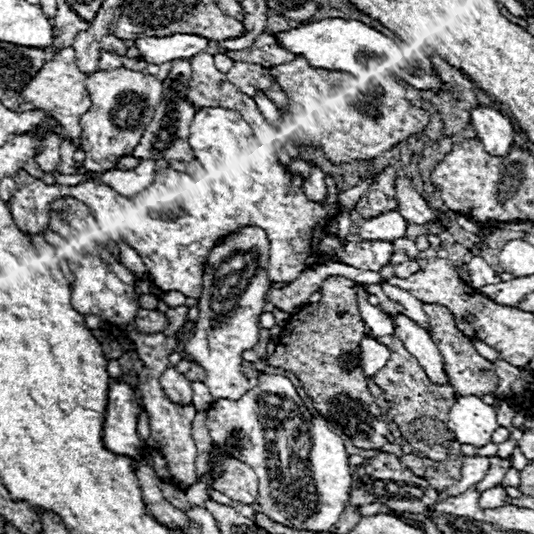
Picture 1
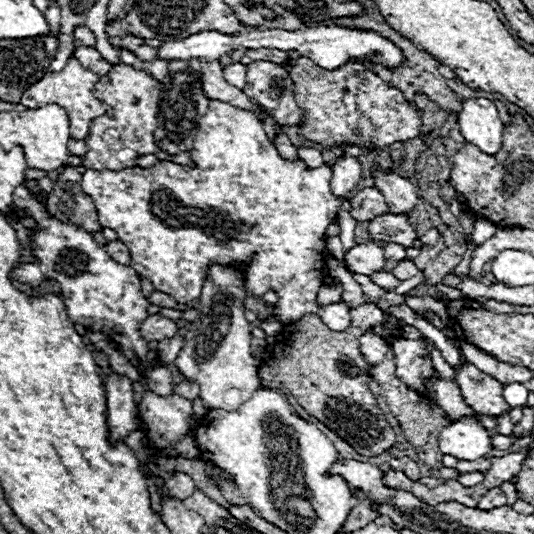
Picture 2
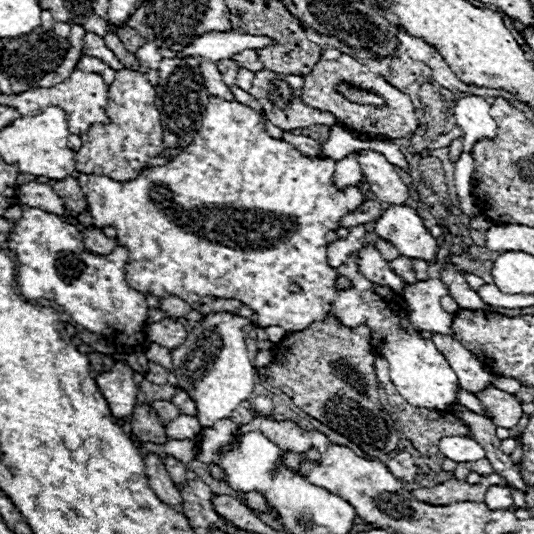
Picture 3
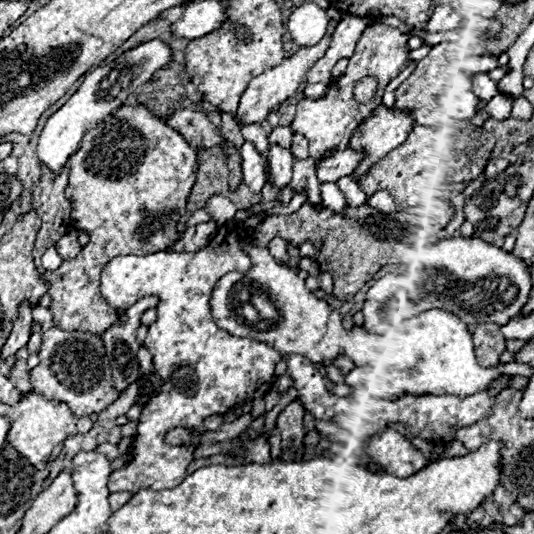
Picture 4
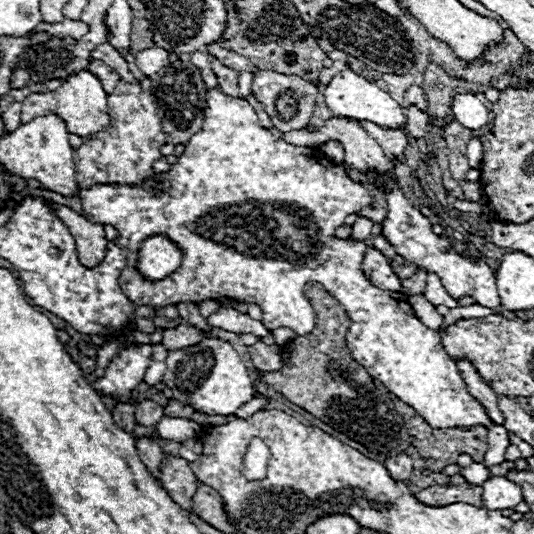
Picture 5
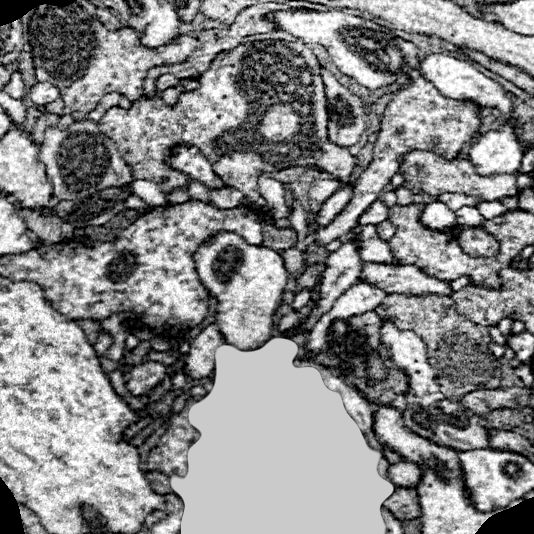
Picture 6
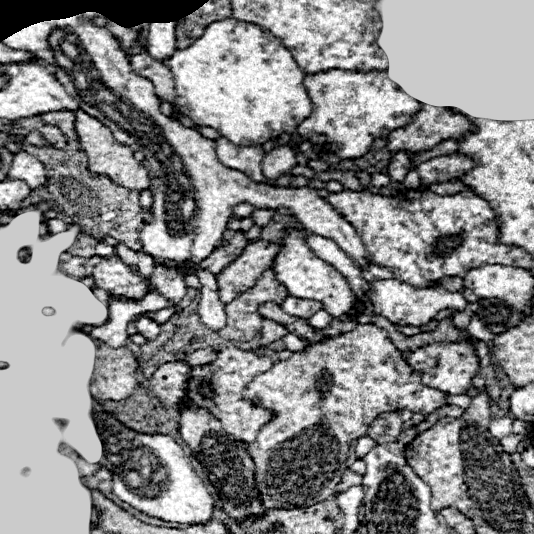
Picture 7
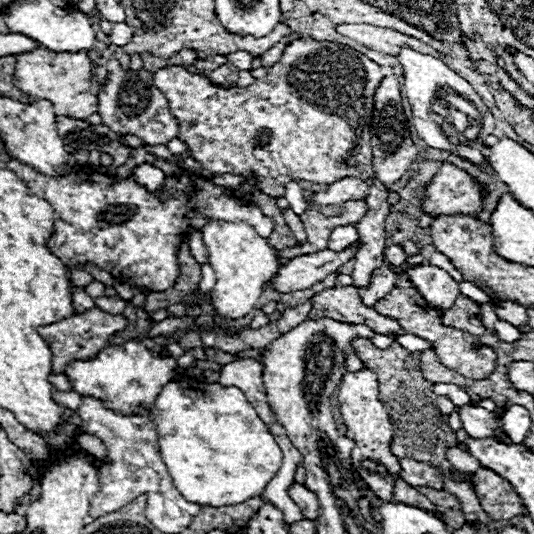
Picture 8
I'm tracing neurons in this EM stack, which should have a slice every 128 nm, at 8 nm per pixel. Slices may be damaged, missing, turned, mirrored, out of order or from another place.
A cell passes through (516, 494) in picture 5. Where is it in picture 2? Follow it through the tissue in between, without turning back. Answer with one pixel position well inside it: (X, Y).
(495, 498)

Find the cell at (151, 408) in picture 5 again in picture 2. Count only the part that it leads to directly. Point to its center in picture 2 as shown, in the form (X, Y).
(180, 485)

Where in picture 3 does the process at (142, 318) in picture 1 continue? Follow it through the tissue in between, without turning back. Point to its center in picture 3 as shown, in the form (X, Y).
(169, 334)

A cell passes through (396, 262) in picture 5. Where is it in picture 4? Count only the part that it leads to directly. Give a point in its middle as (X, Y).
(300, 146)

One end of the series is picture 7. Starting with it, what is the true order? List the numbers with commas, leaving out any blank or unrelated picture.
7, 8, 6, 4, 1, 2, 3, 5

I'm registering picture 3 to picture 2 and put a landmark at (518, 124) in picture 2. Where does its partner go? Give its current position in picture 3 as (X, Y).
(518, 124)

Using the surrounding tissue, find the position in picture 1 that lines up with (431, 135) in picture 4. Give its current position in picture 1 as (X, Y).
(442, 390)

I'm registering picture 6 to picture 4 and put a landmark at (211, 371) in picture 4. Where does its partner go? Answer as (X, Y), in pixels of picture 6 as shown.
(154, 277)

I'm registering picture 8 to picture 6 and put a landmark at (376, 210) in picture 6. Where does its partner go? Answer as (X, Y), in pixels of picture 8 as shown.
(389, 253)

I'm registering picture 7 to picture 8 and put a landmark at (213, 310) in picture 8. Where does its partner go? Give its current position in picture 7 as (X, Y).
(299, 206)

